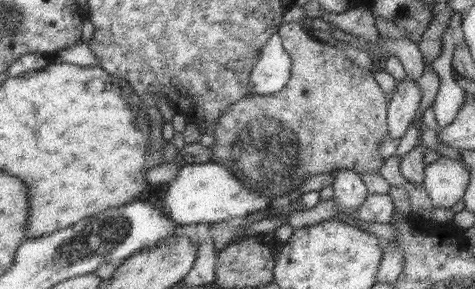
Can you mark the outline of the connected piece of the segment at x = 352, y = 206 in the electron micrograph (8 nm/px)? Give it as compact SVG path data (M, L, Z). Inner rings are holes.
M342 168L333 171L333 198L346 214L356 211L369 194L358 172Z

